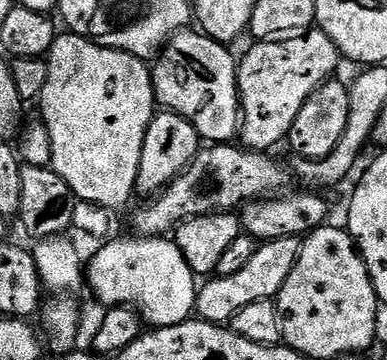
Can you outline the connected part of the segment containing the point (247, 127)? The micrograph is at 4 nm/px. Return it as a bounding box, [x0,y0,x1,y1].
[236,27,342,151]

